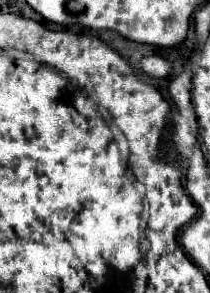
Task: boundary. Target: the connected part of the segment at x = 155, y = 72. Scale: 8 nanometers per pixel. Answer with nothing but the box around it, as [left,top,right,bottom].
[139,54,171,78]

